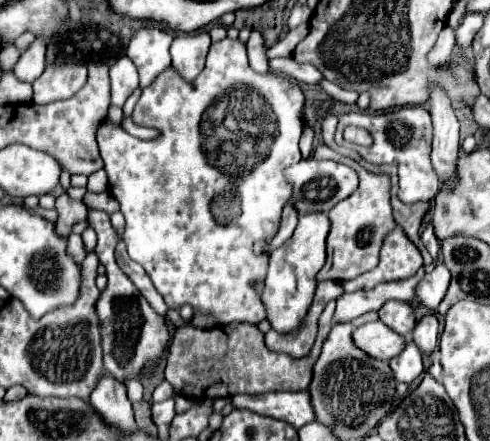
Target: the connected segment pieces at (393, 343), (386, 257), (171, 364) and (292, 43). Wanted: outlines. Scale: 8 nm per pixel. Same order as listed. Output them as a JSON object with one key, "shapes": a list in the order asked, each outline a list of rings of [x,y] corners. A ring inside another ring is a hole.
{"shapes":[[[[374,321],[358,327],[352,333],[352,339],[358,349],[382,361],[390,361],[392,357],[400,355],[406,347],[406,339],[396,331],[392,331],[390,327],[386,327],[382,321]]],[[[398,227],[382,245],[380,251],[380,263],[368,273],[358,275],[356,279],[350,279],[344,283],[344,289],[348,293],[352,291],[368,291],[374,289],[378,283],[384,281],[398,281],[412,277],[420,267],[424,265],[424,259],[420,255],[420,249],[406,237],[406,233]]],[[[330,301],[318,321],[316,343],[304,359],[290,359],[288,355],[274,355],[262,343],[264,335],[256,325],[232,323],[212,329],[196,329],[192,325],[178,327],[168,345],[166,381],[178,395],[216,399],[232,397],[236,393],[270,393],[270,391],[304,391],[312,381],[312,367],[320,357],[322,343],[332,329],[332,315],[336,303]]],[[[308,23],[298,25],[294,31],[286,33],[274,47],[268,49],[268,57],[270,57],[270,59],[272,59],[272,57],[290,57],[292,51],[294,51],[294,47],[296,47],[306,35],[308,35]]]]}

